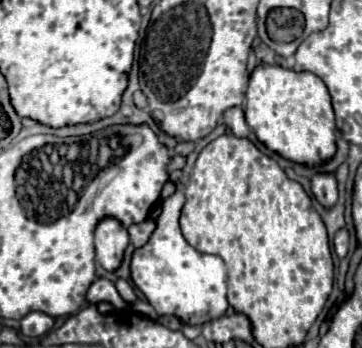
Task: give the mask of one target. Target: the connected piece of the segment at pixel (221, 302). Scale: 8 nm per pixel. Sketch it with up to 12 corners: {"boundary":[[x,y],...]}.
{"boundary":[[163,199],[131,277],[159,315],[203,325],[227,311],[227,269]]}

